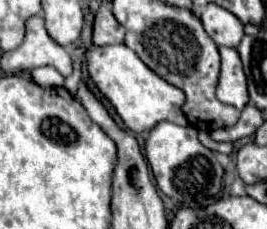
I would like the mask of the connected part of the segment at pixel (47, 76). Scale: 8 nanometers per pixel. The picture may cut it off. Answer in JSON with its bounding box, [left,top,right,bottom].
[29,67,63,87]

